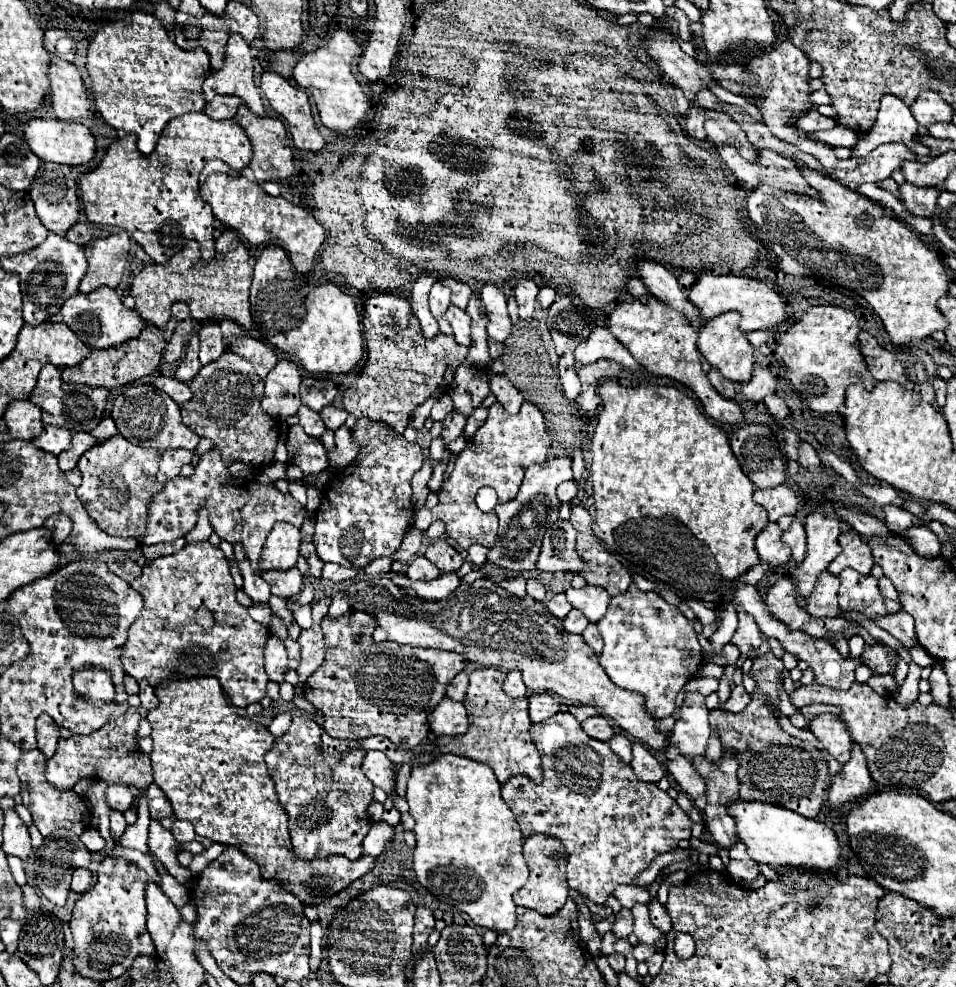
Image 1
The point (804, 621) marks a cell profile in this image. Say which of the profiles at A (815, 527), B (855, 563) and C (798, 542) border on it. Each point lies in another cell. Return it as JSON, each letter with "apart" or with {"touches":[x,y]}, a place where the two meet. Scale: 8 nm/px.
{"A":{"touches":[795,588]},"B":"apart","C":"apart"}

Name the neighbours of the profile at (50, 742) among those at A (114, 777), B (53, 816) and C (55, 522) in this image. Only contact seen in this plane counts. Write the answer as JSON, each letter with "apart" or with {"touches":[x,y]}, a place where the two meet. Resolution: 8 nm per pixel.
{"A":{"touches":[55,749]},"B":{"touches":[41,751]},"C":"apart"}

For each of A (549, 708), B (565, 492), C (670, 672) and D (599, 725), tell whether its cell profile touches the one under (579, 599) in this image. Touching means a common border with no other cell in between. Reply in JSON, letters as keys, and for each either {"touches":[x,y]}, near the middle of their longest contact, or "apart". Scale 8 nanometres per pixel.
{"A":"apart","B":"apart","C":{"touches":[606,609]},"D":"apart"}

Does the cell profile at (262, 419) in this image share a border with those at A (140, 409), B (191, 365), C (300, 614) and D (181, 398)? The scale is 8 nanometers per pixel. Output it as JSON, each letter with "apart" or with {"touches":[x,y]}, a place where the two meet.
{"A":{"touches":[187,425]},"B":{"touches":[196,373]},"C":"apart","D":{"touches":[191,393]}}

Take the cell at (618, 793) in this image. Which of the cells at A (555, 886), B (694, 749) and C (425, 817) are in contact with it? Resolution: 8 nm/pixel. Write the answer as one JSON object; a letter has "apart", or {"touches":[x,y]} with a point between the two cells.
{"A":{"touches":[563,847]},"B":"apart","C":{"touches":[512,812]}}

